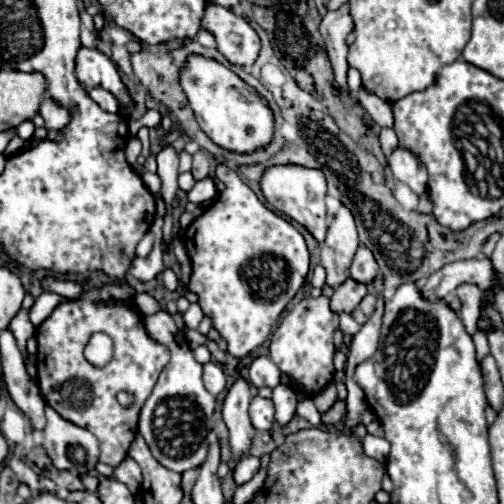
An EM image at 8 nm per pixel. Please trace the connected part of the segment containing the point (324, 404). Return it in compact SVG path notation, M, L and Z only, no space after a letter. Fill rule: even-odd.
M329 384L329 386L325 388L325 392L321 392L321 394L317 396L317 410L319 410L319 412L327 412L327 410L333 406L335 400L337 400L335 384Z

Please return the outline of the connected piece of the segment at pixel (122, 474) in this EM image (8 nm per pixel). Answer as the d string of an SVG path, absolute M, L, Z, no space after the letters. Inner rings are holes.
M127 456L117 468L115 468L115 478L123 484L127 484L127 488L131 490L131 494L137 494L139 486L141 486L141 468L139 464Z

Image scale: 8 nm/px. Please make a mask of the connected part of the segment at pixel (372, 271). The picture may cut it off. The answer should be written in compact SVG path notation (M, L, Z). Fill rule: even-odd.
M361 246L351 264L351 278L367 284L371 288L371 282L377 272L379 272L379 268L377 268L377 260L373 260L373 252L369 252L369 248Z

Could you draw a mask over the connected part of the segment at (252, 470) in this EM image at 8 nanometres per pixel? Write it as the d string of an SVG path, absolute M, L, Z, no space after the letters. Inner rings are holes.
M245 456L245 458L241 458L241 460L235 464L235 468L233 468L235 482L237 482L237 484L245 484L245 482L249 482L259 470L261 470L261 458L257 458L257 456Z

